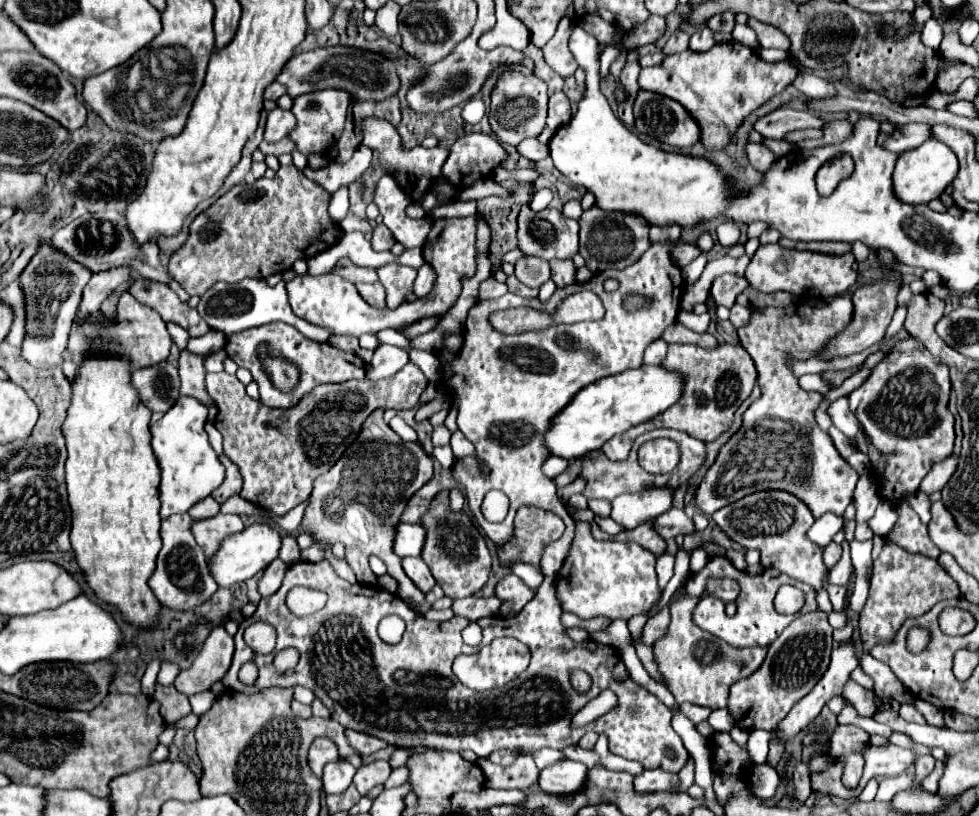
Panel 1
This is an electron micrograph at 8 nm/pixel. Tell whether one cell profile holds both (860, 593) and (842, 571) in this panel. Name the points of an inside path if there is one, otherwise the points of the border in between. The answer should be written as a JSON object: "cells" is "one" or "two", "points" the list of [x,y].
{"cells":"two","points":[[850,542],[850,555],[853,561],[853,566],[855,568],[852,579],[852,588],[850,592]]}

